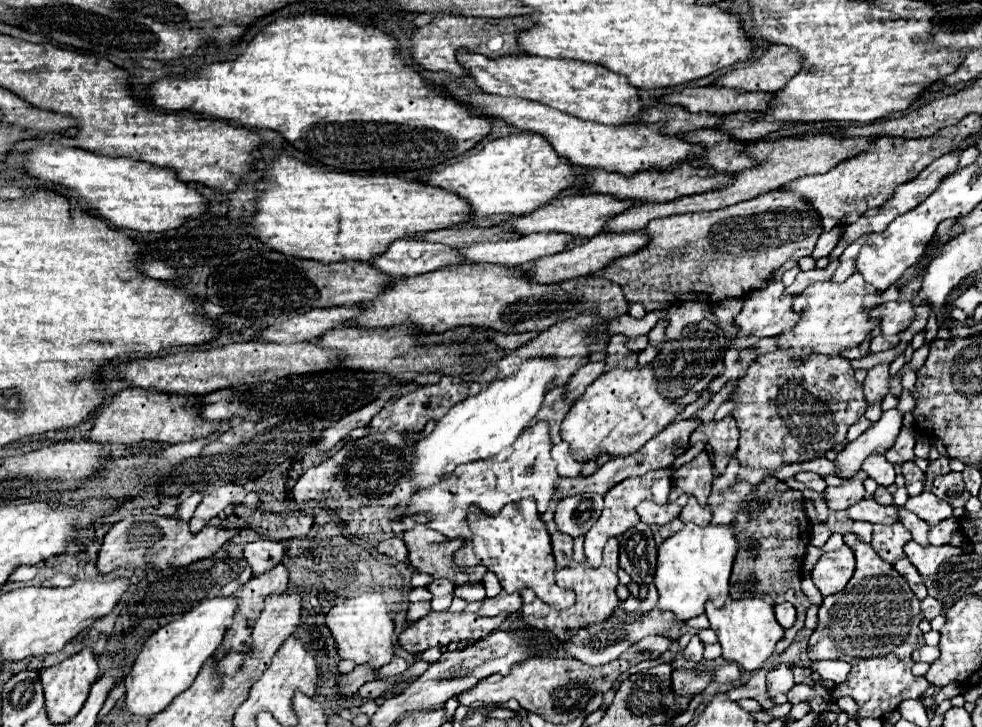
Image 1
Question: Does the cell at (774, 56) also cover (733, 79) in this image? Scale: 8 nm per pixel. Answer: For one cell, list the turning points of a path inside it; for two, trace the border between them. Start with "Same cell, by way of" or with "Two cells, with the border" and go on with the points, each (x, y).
Same cell, by way of (754, 75)

